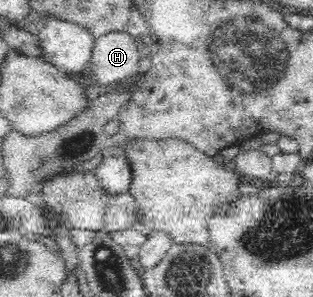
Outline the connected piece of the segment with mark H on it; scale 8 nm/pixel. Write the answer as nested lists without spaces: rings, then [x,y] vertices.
[[[109,32],[96,39],[91,70],[99,85],[114,85],[140,73],[139,44],[125,32]]]

